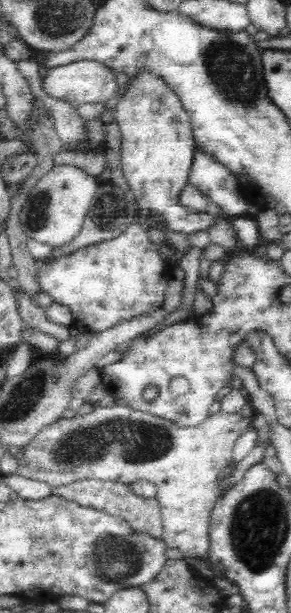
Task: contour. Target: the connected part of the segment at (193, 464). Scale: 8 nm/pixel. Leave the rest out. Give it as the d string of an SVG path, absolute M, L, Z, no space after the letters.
M94 404L92 413L73 419L56 419L42 427L35 437L25 444L25 459L18 465L18 474L27 479L45 482L53 488L87 478L130 484L149 480L157 486L157 501L162 511L163 533L161 539L171 549L181 552L183 559L193 558L206 562L210 550L209 524L215 502L222 496L219 473L224 472L233 457L237 438L252 425L254 416L242 417L239 413L218 412L205 418L199 425L181 427L168 419L126 407L99 407Z

